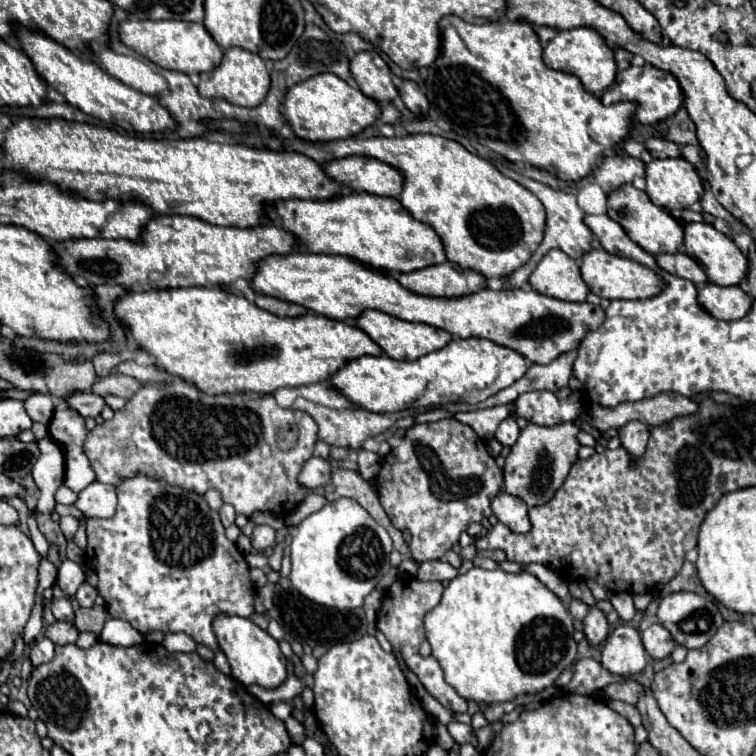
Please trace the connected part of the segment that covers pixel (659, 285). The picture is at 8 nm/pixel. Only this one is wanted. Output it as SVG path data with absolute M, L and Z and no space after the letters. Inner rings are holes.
M591 248L589 252L585 252L579 260L579 268L581 268L581 276L583 276L585 284L599 298L607 298L607 300L641 300L641 298L651 298L651 296L655 296L663 290L663 282L653 270L641 266L635 260L613 256L613 254L605 252L603 248L599 248L599 250Z

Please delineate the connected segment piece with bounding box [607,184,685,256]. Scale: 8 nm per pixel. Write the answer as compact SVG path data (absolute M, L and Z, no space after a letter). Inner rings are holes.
M633 184L619 186L619 190L613 190L607 198L607 216L621 224L621 228L627 232L627 236L639 244L645 252L657 256L657 254L675 254L683 248L683 228L679 222L665 210L655 206L649 196L643 190L637 190Z

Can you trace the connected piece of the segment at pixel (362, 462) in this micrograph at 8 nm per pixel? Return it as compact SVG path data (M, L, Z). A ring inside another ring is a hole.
M359 450L357 464L359 464L359 472L361 472L361 476L367 478L367 480L373 480L375 474L379 472L379 468L381 468L381 458L379 458L379 454L375 454L375 452Z

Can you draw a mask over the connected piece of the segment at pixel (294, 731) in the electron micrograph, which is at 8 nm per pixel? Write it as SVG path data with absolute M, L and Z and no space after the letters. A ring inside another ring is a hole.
M291 714L287 720L285 720L285 726L287 726L287 732L289 732L289 736L291 736L291 742L293 744L301 744L303 740L305 740L305 728L303 728L303 724L301 722L297 722L297 718Z

